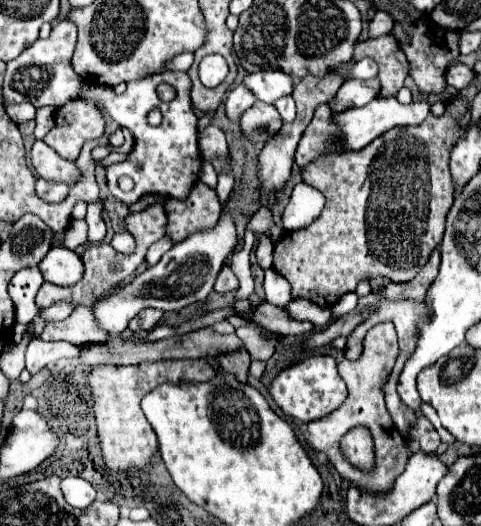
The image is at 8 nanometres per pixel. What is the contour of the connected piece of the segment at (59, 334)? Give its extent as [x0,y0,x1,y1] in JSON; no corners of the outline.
[40,307,108,345]

